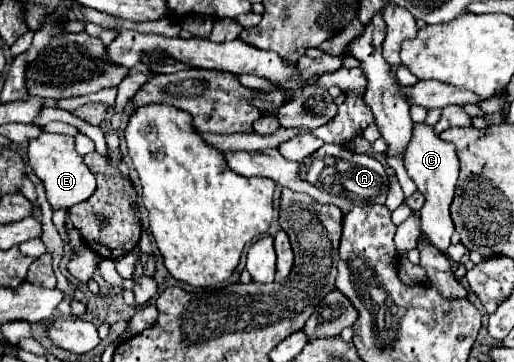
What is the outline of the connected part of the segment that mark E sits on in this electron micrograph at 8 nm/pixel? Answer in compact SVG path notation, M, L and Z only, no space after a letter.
M40 132L38 138L30 140L28 146L28 164L32 166L34 174L40 176L40 180L46 186L48 202L54 210L58 208L72 208L78 202L84 202L94 190L96 190L96 178L84 164L82 156L74 148L74 138L66 134L50 134Z

